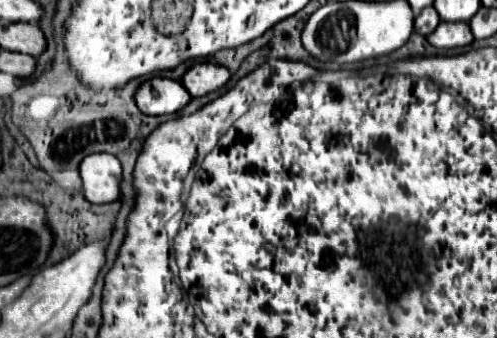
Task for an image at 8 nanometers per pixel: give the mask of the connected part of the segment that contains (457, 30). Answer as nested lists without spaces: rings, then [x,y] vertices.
[[[441,21],[433,33],[429,33],[427,41],[435,47],[453,49],[453,47],[467,47],[473,41],[473,33],[469,25],[449,25],[449,21]]]

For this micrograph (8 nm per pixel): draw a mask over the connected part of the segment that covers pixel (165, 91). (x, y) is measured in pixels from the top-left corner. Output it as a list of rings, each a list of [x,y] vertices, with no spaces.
[[[153,77],[141,83],[135,93],[135,103],[145,115],[173,115],[191,99],[179,81],[167,77]]]

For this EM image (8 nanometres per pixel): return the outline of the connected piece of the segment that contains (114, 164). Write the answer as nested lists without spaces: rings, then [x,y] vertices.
[[[109,153],[87,155],[81,165],[83,195],[89,203],[111,203],[119,197],[121,163]]]

